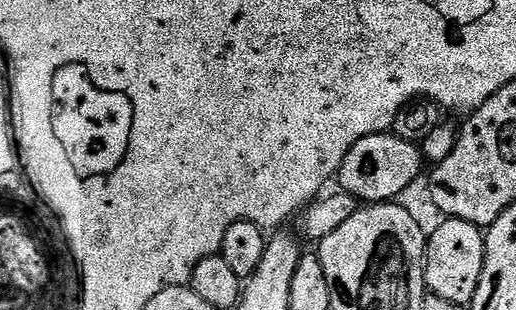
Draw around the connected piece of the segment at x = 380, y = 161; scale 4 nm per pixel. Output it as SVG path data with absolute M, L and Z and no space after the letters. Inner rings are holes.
M387 131L368 135L344 155L344 163L338 168L336 178L341 192L350 193L362 203L390 203L398 197L422 173L424 160L419 146L408 143Z

